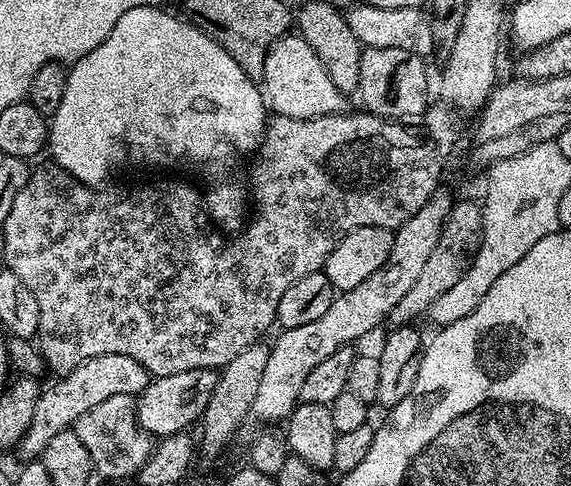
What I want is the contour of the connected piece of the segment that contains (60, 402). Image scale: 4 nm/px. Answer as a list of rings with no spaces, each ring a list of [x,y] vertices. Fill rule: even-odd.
[[[97,355],[81,363],[73,371],[62,374],[51,386],[44,388],[37,399],[37,407],[33,411],[33,423],[29,423],[29,431],[21,435],[17,446],[20,462],[26,463],[42,458],[45,447],[53,435],[72,428],[85,411],[97,407],[97,403],[105,403],[105,399],[113,399],[113,395],[129,395],[135,397],[147,386],[149,374],[137,359],[129,359],[129,355]]]

